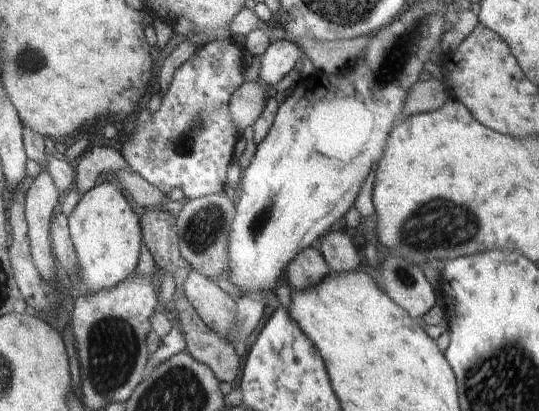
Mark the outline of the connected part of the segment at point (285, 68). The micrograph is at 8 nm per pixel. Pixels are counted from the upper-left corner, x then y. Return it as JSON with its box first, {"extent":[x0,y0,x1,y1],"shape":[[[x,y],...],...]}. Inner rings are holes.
{"extent":[259,40,305,87],"shape":[[[288,40],[271,41],[266,46],[265,54],[261,56],[259,78],[270,87],[279,84],[295,64],[305,58],[305,52],[296,43]]]}

